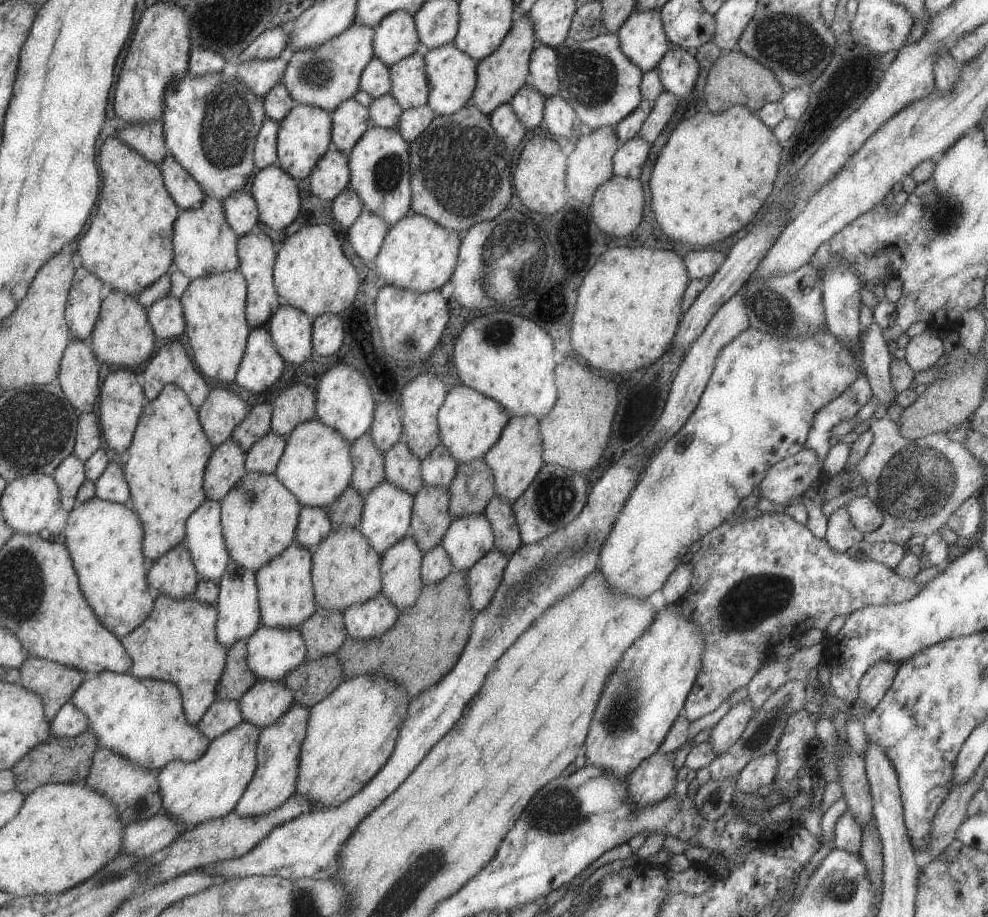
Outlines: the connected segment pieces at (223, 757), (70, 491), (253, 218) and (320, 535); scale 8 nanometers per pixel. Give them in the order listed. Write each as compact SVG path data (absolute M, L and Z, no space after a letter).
M243 721L229 732L222 734L211 742L208 751L195 762L171 761L159 772L159 794L162 796L162 811L168 816L174 816L174 820L180 820L180 826L191 828L207 822L216 820L230 814L236 808L238 800L246 791L248 784L254 777L257 764L257 743L262 728Z
M72 454L64 460L54 472L53 478L56 480L60 490L61 504L64 511L70 513L76 503L76 496L80 486L87 480L85 462Z
M234 192L230 194L226 199L222 200L222 205L224 208L224 214L226 220L234 233L240 238L246 234L249 234L255 224L259 222L259 213L251 192Z
M303 507L299 515L295 541L314 550L332 530L333 525L324 507Z

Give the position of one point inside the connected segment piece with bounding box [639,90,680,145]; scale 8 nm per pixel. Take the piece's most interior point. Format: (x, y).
(664, 107)

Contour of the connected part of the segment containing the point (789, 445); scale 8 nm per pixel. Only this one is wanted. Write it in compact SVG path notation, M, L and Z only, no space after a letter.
M752 326L742 330L734 340L726 344L721 352L716 356L714 362L714 371L712 377L698 402L694 413L688 418L688 421L682 426L682 429L664 444L646 465L645 472L641 475L641 480L634 488L626 505L618 516L617 521L612 526L610 535L607 536L604 545L601 547L597 572L602 574L604 581L614 593L630 596L639 600L648 599L653 593L663 589L666 580L670 574L682 563L682 558L691 550L695 550L697 543L713 529L720 527L726 520L732 517L738 510L740 502L751 495L752 491L761 485L764 476L769 469L780 460L797 454L804 449L804 442L808 438L812 422L816 412L833 402L838 396L841 396L846 388L849 388L860 374L862 374L862 357L854 356L852 348L848 348L840 338L836 338L828 328L822 328L820 332L812 336L800 336L800 338L790 338L780 336L769 336L766 332L760 332Z

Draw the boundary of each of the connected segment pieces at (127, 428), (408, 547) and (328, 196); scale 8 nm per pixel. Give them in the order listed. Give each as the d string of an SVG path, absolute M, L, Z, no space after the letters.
M119 368L119 370L110 372L106 381L102 384L98 403L100 413L102 413L100 414L102 435L106 437L108 445L124 457L127 449L131 446L146 400L141 378L137 377L130 369Z
M410 534L381 556L382 593L399 611L413 606L422 592L422 560L423 553Z
M336 148L321 158L310 174L312 194L322 200L334 201L344 190L350 188L349 160Z

